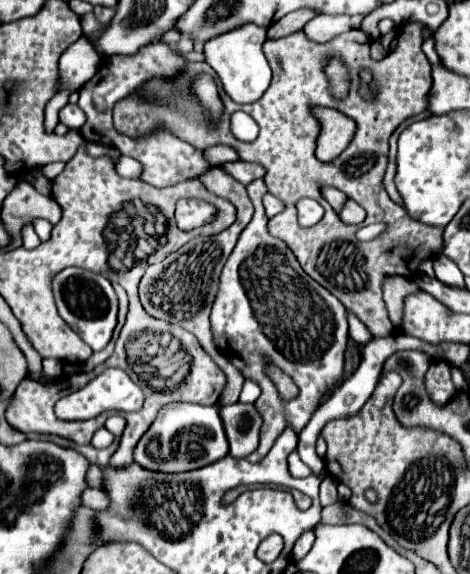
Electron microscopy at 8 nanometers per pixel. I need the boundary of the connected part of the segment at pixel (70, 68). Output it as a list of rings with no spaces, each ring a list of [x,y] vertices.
[[[80,37],[76,43],[72,43],[60,57],[60,89],[56,97],[46,105],[46,119],[44,129],[46,133],[54,133],[58,125],[58,111],[68,103],[68,95],[78,91],[84,81],[90,81],[90,77],[98,71],[100,55],[96,49],[92,49],[90,41],[86,37]]]

